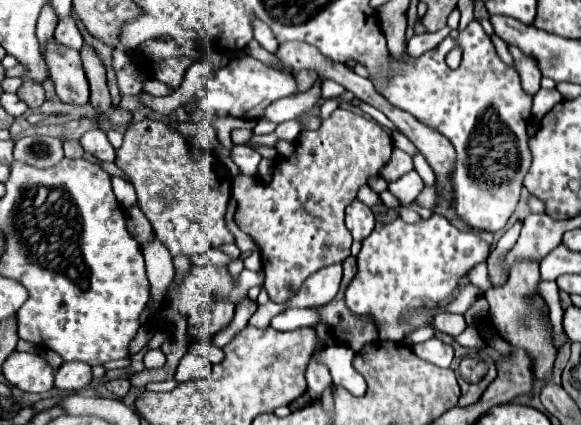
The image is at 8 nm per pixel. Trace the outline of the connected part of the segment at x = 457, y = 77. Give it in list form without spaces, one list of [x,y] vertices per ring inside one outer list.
[[[476,20],[470,22],[466,30],[460,32],[458,42],[464,54],[456,70],[450,70],[448,66],[444,66],[444,56],[448,52],[448,38],[444,38],[436,48],[424,52],[418,58],[412,58],[412,56],[396,58],[390,54],[390,68],[392,68],[390,82],[384,88],[376,88],[376,90],[390,104],[414,114],[420,122],[436,128],[454,144],[458,154],[456,170],[454,170],[456,210],[470,226],[486,232],[498,232],[500,228],[504,228],[504,224],[508,222],[508,218],[512,216],[518,204],[522,180],[532,162],[530,148],[528,148],[528,134],[526,134],[526,126],[530,122],[532,96],[524,96],[518,72],[496,56],[490,36],[480,28]]]

